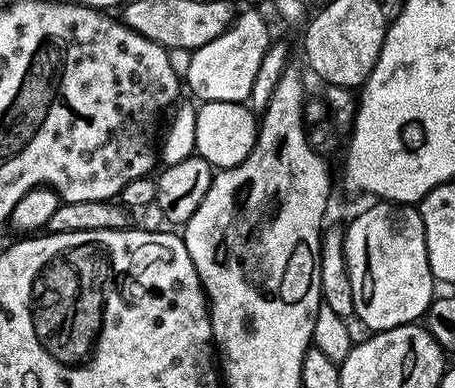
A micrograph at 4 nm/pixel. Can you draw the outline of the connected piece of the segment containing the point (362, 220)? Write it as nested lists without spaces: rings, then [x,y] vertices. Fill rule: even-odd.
[[[376,201],[375,206],[363,210],[348,226],[345,226],[343,243],[345,260],[349,268],[349,284],[353,288],[355,318],[363,321],[368,331],[378,332],[409,326],[418,323],[424,317],[431,301],[436,297],[437,283],[429,268],[429,256],[425,244],[425,224],[418,209],[411,204]]]

